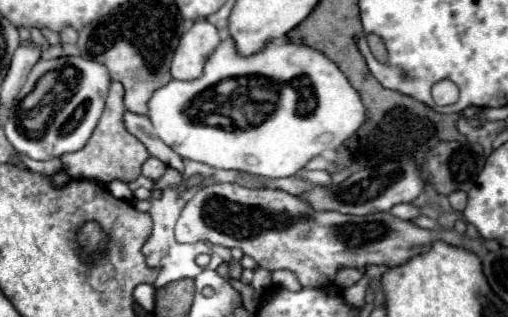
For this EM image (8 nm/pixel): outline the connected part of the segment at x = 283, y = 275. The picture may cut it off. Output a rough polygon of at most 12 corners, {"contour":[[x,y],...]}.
{"contour":[[288,269],[274,271],[272,283],[290,291],[298,289],[298,277]]}

